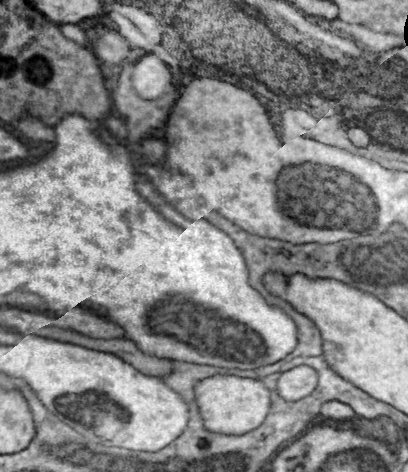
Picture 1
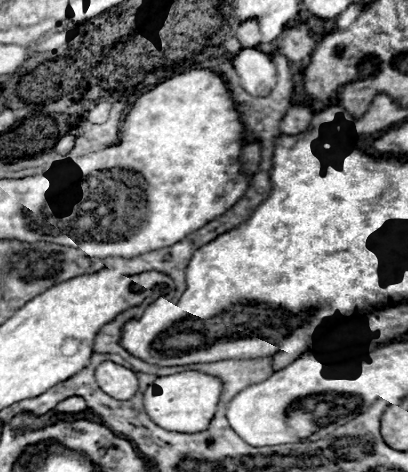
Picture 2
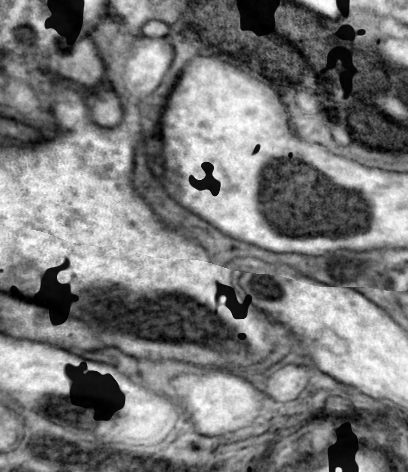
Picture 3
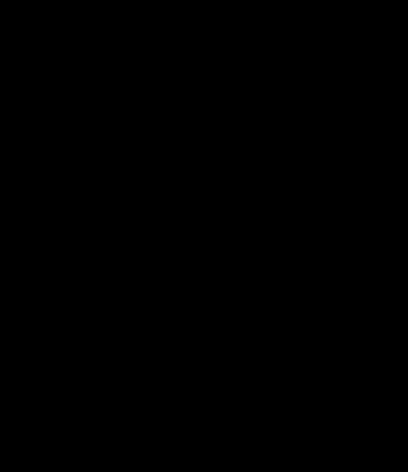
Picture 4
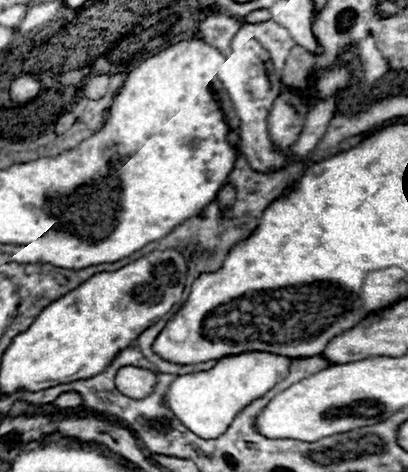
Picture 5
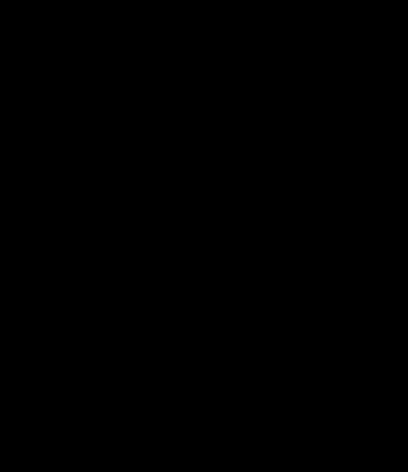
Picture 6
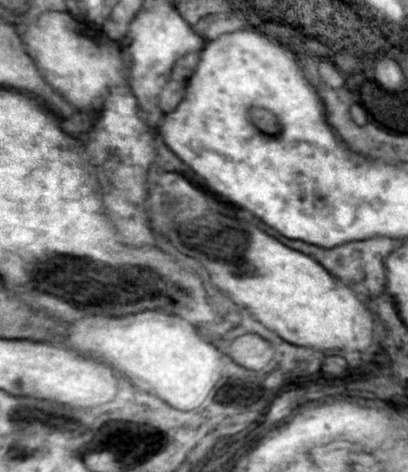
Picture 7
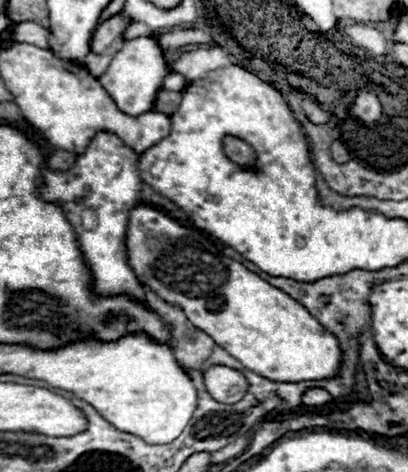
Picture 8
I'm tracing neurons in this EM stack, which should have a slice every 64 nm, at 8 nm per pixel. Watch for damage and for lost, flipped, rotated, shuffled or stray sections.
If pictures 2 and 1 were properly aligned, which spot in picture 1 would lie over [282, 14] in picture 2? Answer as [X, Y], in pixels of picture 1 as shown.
[125, 15]

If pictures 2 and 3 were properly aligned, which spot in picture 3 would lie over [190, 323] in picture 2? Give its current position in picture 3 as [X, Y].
[219, 329]

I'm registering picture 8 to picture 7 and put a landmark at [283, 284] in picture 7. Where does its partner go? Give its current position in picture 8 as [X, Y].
[265, 322]

